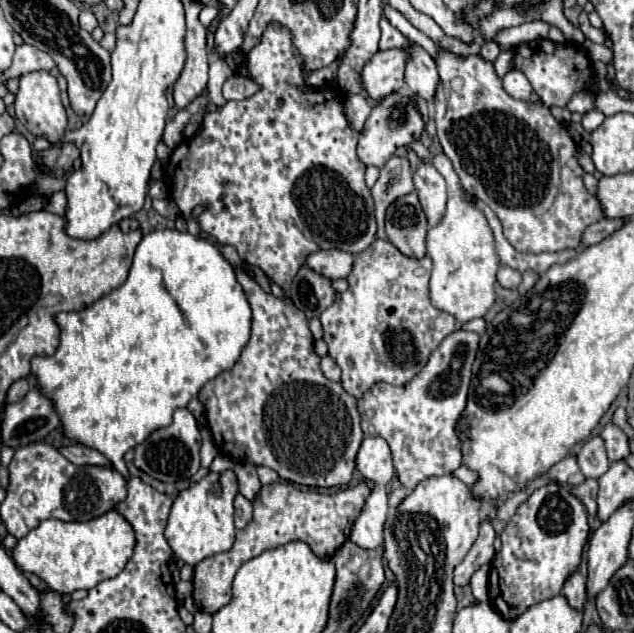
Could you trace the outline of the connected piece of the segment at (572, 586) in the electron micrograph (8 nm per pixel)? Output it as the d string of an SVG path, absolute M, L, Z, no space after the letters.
M576 571L576 573L570 575L570 579L564 585L564 591L562 593L568 599L568 605L572 609L578 609L578 611L584 609L584 603L586 603L586 581L580 575L580 571Z

